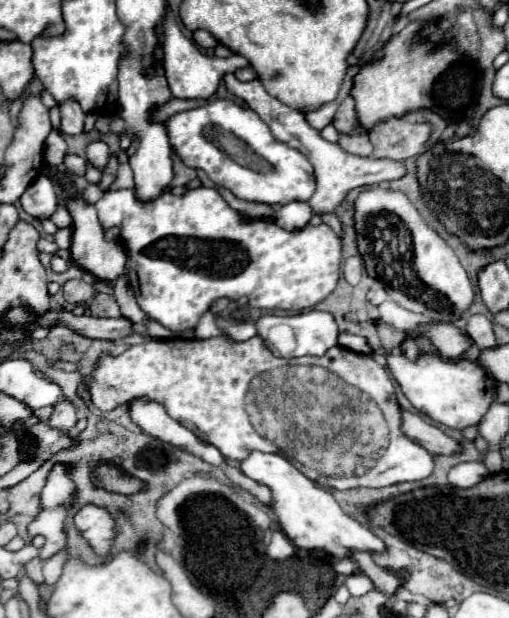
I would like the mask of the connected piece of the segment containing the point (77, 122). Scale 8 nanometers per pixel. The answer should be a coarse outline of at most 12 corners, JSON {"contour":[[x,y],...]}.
{"contour":[[77,100],[61,106],[61,132],[83,134],[85,112]]}

